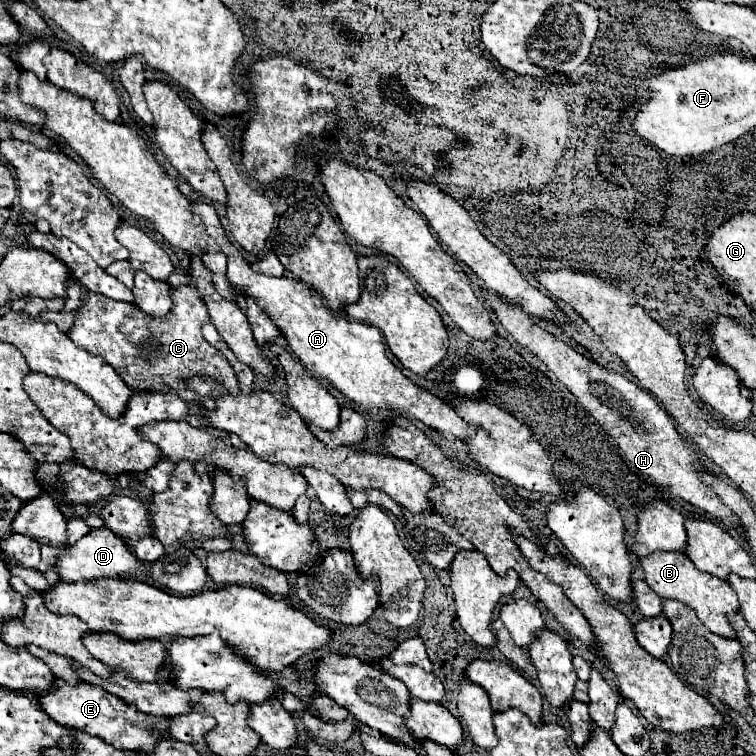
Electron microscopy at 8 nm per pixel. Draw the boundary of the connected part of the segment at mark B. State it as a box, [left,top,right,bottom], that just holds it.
[639,552,739,638]

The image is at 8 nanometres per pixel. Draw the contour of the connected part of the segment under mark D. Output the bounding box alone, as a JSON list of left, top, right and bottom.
[55,528,147,582]

